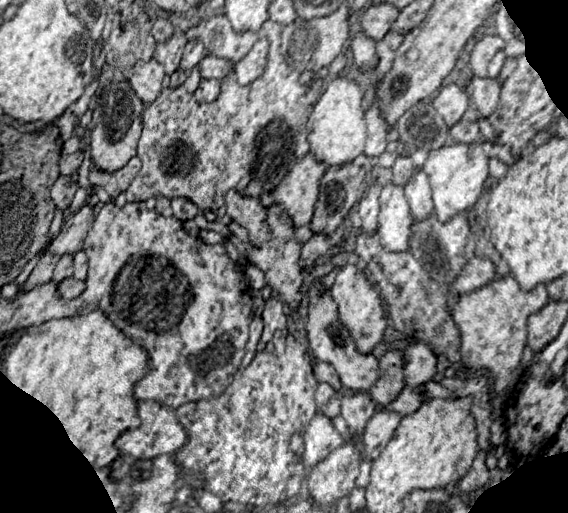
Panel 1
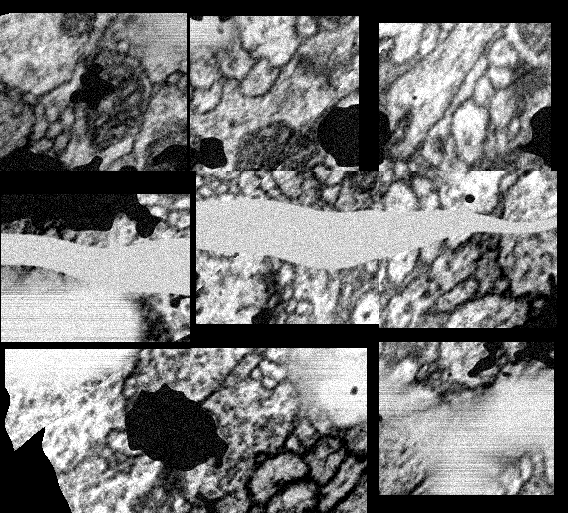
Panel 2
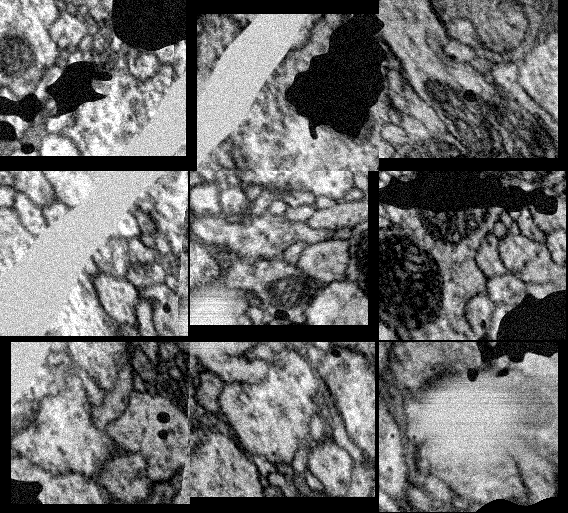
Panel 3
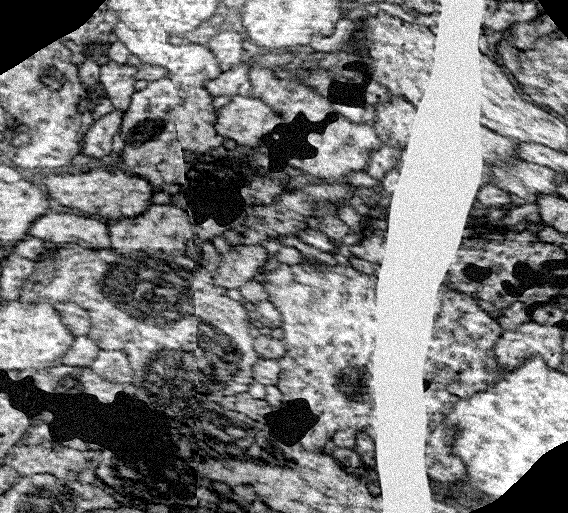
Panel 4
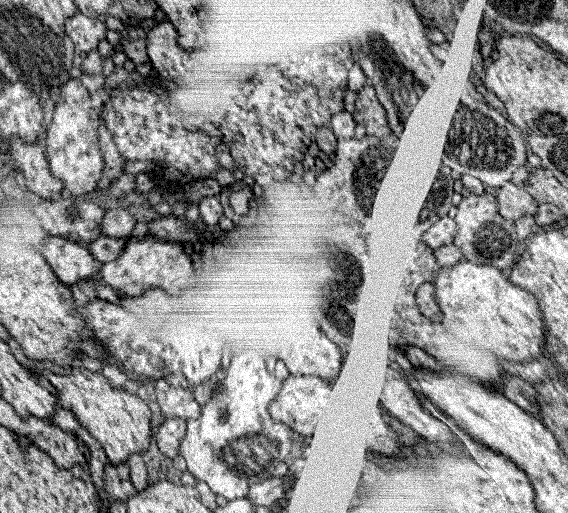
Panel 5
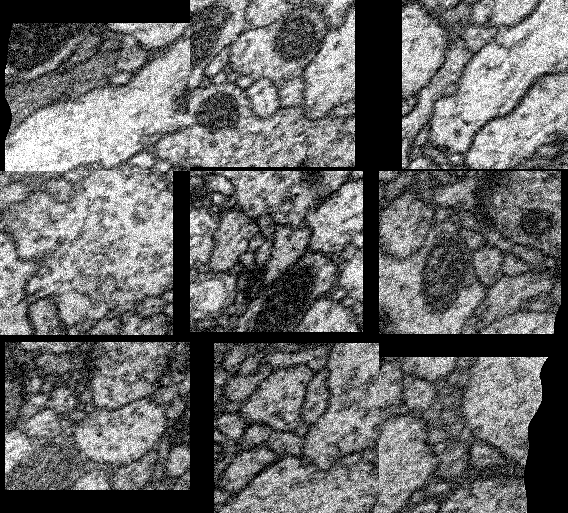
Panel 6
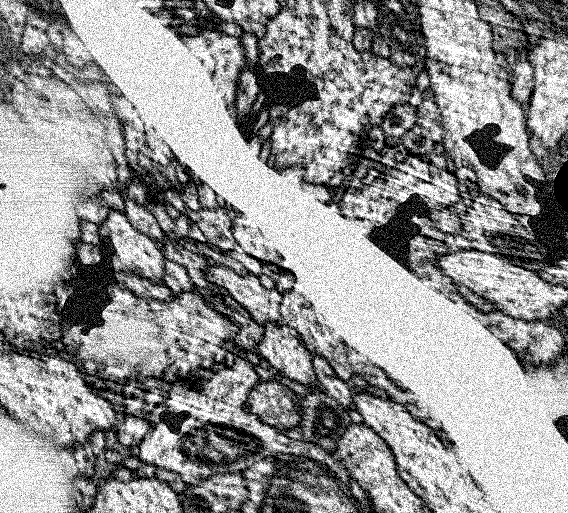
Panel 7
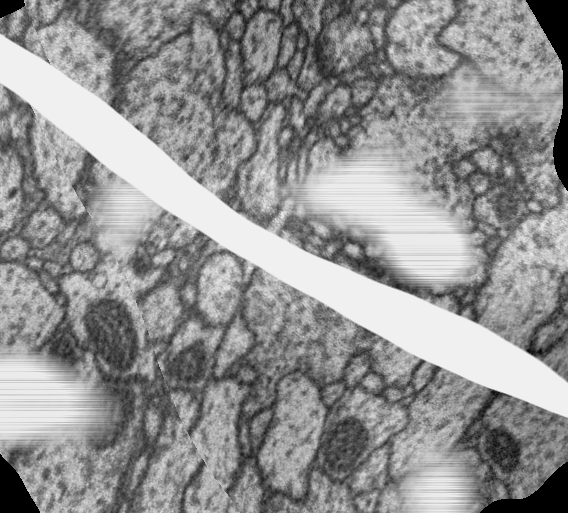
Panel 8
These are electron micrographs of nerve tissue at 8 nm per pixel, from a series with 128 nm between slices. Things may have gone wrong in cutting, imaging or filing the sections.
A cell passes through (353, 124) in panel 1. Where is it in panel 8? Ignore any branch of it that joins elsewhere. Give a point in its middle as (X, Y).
(219, 284)

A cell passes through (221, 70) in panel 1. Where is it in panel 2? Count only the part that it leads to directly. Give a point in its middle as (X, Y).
(203, 70)

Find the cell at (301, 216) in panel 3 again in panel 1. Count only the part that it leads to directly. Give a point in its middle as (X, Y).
(254, 277)

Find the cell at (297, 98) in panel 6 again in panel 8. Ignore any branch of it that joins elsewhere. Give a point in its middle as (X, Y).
(330, 393)

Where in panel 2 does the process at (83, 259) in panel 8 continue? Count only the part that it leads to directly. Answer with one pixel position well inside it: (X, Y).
(449, 268)

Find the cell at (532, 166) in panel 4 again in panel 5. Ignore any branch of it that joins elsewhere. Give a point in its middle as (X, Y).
(67, 218)

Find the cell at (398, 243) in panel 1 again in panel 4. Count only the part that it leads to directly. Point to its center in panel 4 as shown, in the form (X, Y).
(244, 119)

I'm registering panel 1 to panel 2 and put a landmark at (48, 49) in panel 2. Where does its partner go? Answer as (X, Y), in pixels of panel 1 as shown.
(52, 80)

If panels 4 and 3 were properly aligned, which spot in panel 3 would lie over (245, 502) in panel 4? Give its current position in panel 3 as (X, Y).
(475, 47)

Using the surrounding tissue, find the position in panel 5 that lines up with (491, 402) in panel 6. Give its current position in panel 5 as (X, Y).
(160, 511)

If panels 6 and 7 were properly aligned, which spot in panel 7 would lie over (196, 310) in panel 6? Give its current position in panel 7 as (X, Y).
(202, 224)

